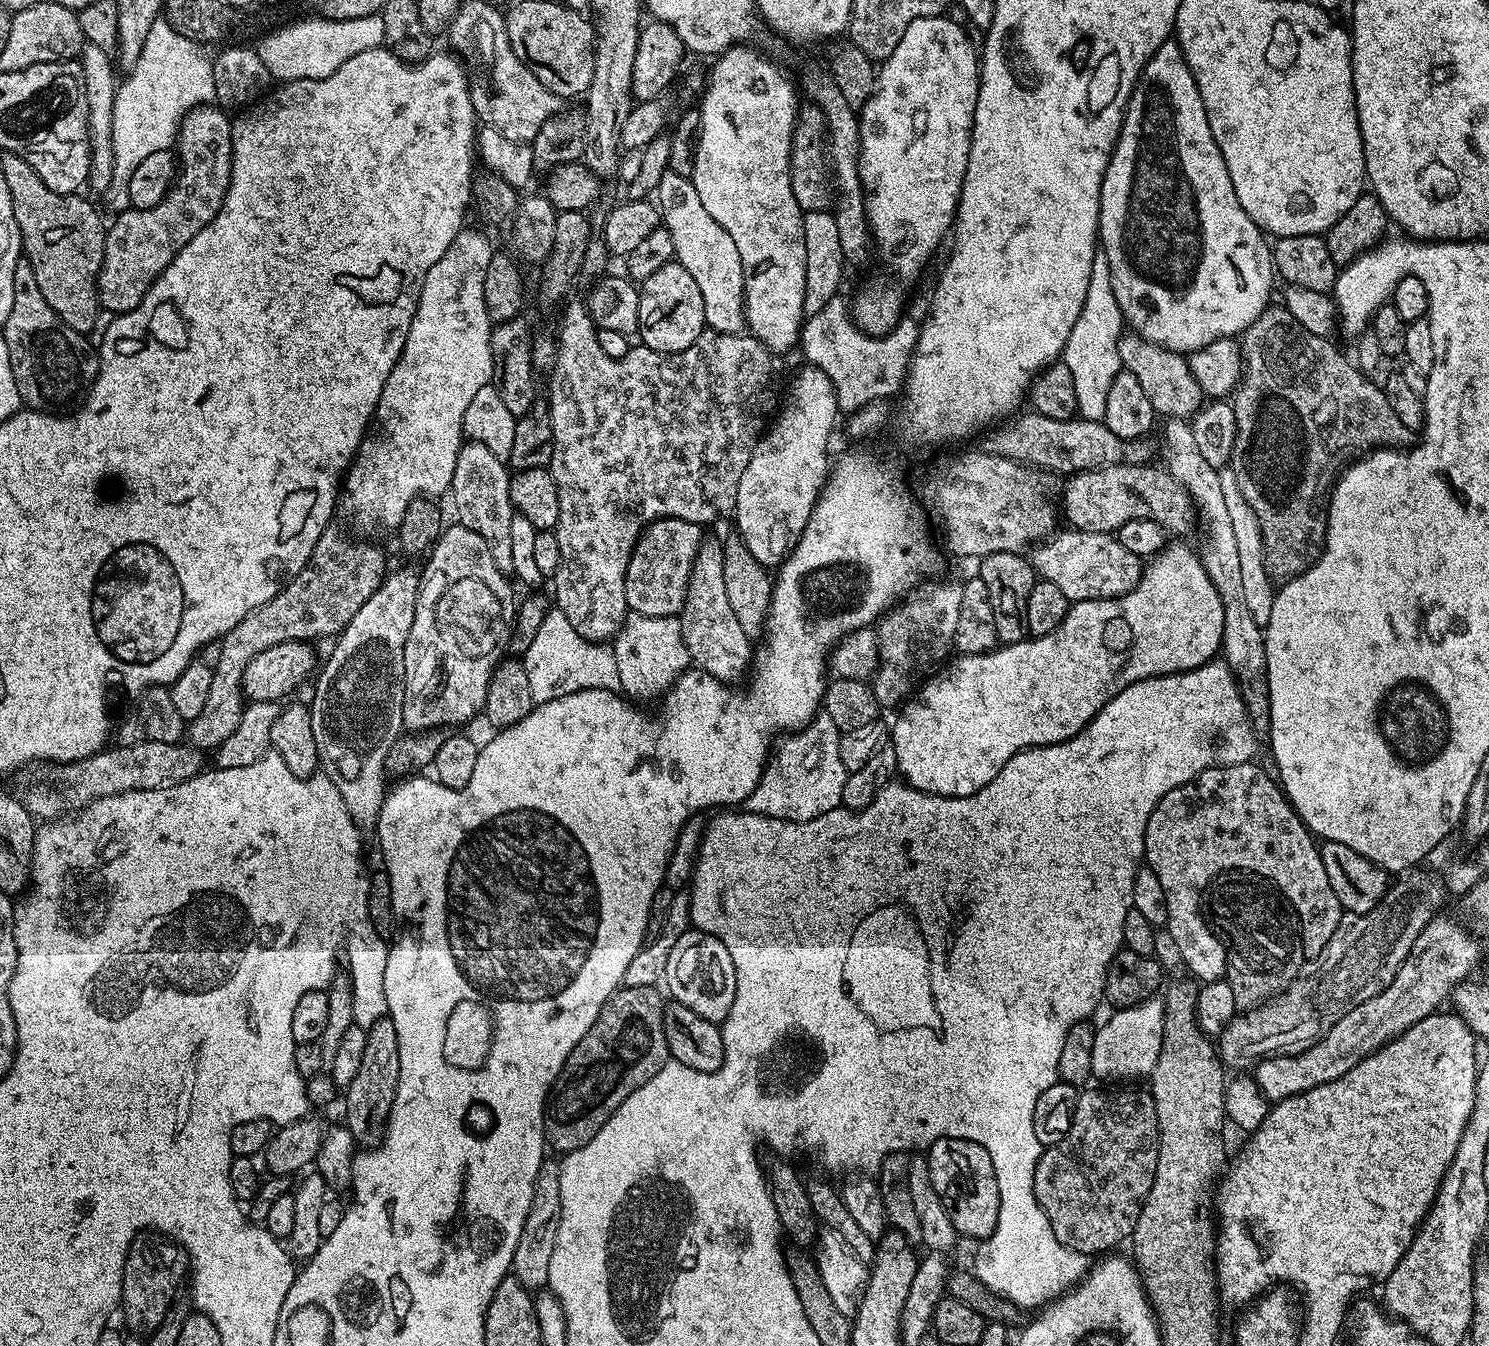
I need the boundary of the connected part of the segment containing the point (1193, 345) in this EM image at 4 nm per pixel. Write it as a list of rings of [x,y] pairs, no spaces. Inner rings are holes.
[[[1168,39],[1165,44],[1146,62],[1140,80],[1132,89],[1124,110],[1124,119],[1120,122],[1120,139],[1116,141],[1116,149],[1108,158],[1108,165],[1100,187],[1100,238],[1099,247],[1110,262],[1110,282],[1114,286],[1114,298],[1118,298],[1118,306],[1124,315],[1124,323],[1135,335],[1141,336],[1152,344],[1162,346],[1171,352],[1191,354],[1202,350],[1202,346],[1210,346],[1210,342],[1225,338],[1239,337],[1269,307],[1268,295],[1272,292],[1274,281],[1274,265],[1272,249],[1265,233],[1242,210],[1242,202],[1234,194],[1234,182],[1230,182],[1230,170],[1226,170],[1226,158],[1222,158],[1222,150],[1218,150],[1218,142],[1214,142],[1214,134],[1210,134],[1210,122],[1206,118],[1206,106],[1202,106],[1202,94],[1198,90],[1198,82],[1194,82],[1194,74],[1190,74],[1190,66],[1182,54],[1180,45],[1175,39]]]

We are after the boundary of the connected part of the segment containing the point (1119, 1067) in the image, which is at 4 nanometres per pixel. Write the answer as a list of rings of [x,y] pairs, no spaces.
[[[1150,997],[1134,1007],[1117,1009],[1112,1016],[1101,1026],[1097,1027],[1094,1040],[1091,1070],[1095,1079],[1102,1082],[1132,1082],[1144,1076],[1149,1077],[1157,1064],[1158,1054],[1161,1052],[1162,1034],[1164,1033],[1164,1004],[1159,997]]]

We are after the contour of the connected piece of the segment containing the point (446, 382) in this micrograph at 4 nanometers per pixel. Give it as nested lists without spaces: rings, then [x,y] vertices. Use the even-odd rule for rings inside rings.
[[[465,230],[458,234],[458,238],[454,238],[454,242],[450,242],[450,250],[446,250],[446,254],[442,254],[442,258],[438,258],[438,262],[434,262],[434,266],[430,266],[430,274],[426,274],[426,282],[422,286],[422,294],[420,295],[420,301],[418,302],[418,310],[414,314],[414,322],[410,322],[410,334],[406,338],[406,346],[404,347],[404,353],[398,358],[398,362],[394,366],[394,370],[390,370],[390,378],[386,378],[386,386],[382,386],[382,398],[378,398],[378,406],[376,407],[376,414],[372,417],[372,423],[367,432],[364,434],[364,441],[360,443],[360,449],[356,451],[356,459],[352,461],[352,465],[348,467],[348,471],[342,480],[342,512],[352,519],[352,524],[356,528],[361,528],[364,532],[372,532],[375,528],[390,528],[390,530],[396,530],[399,523],[402,522],[403,515],[406,514],[407,507],[412,502],[420,497],[425,498],[437,498],[449,491],[452,486],[452,479],[454,478],[454,462],[458,462],[458,450],[462,441],[465,439],[464,434],[464,419],[466,418],[466,410],[470,406],[470,402],[474,398],[474,394],[478,394],[478,390],[482,390],[482,386],[492,384],[492,319],[488,316],[486,310],[486,298],[482,294],[482,282],[486,282],[486,266],[490,266],[490,258],[494,254],[494,247],[480,232],[471,232],[471,230]]]

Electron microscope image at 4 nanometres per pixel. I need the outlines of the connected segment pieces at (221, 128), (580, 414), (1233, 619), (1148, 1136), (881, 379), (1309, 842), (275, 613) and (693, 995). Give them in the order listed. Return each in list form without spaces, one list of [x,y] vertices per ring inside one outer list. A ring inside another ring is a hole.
[[[201,106],[193,109],[181,122],[179,137],[174,144],[174,148],[178,153],[178,175],[172,187],[168,189],[167,196],[149,208],[129,207],[127,210],[121,211],[115,217],[117,220],[110,224],[110,227],[107,229],[104,237],[104,257],[100,267],[100,277],[96,280],[96,294],[100,298],[101,309],[117,314],[134,310],[134,306],[138,306],[142,302],[142,298],[146,298],[150,286],[154,286],[154,282],[162,274],[162,270],[166,270],[166,266],[170,266],[170,262],[179,254],[182,246],[186,246],[186,242],[190,242],[190,238],[194,238],[194,234],[198,234],[198,230],[210,226],[214,222],[218,210],[222,210],[222,202],[226,198],[228,187],[230,186],[230,178],[232,177],[232,120],[229,113],[219,106]]]
[[[569,299],[563,305],[563,308],[565,307],[564,321],[560,324],[560,332],[558,331],[556,365],[552,367],[550,373],[552,385],[549,386],[548,394],[546,394],[550,418],[553,422],[550,471],[554,478],[554,486],[558,490],[558,506],[560,507],[558,522],[554,529],[560,551],[558,570],[554,577],[554,583],[556,583],[554,604],[559,612],[566,614],[566,618],[570,618],[570,626],[574,626],[574,630],[578,630],[582,638],[608,642],[615,637],[621,624],[624,623],[625,616],[630,612],[626,602],[626,570],[634,546],[640,540],[644,529],[656,520],[669,518],[707,526],[707,524],[714,523],[719,516],[726,515],[727,512],[728,515],[735,513],[738,482],[742,482],[742,474],[750,462],[750,454],[754,454],[754,446],[759,442],[770,417],[777,411],[778,401],[782,396],[782,380],[780,384],[782,360],[777,353],[771,352],[764,343],[751,334],[711,330],[705,330],[694,343],[686,346],[686,350],[681,352],[655,352],[643,346],[632,346],[629,347],[626,354],[622,354],[622,358],[610,358],[610,354],[605,354],[602,346],[598,346],[596,323],[592,321],[592,316],[588,313],[587,303],[583,299],[571,300]]]
[[[1168,418],[1164,424],[1164,452],[1168,455],[1166,470],[1175,477],[1192,496],[1199,519],[1204,524],[1204,546],[1199,547],[1201,560],[1204,561],[1206,574],[1222,598],[1224,625],[1222,626],[1222,659],[1231,668],[1244,693],[1248,714],[1253,721],[1260,722],[1268,714],[1268,682],[1266,679],[1266,654],[1264,653],[1264,630],[1254,622],[1246,606],[1242,590],[1242,569],[1238,563],[1240,547],[1234,538],[1234,525],[1230,522],[1230,513],[1226,507],[1226,498],[1222,498],[1220,473],[1198,450],[1191,423],[1184,418]]]
[[[1098,1086],[1102,1088],[1089,1087],[1089,1092],[1081,1091],[1076,1098],[1076,1109],[1072,1115],[1070,1122],[1070,1130],[1066,1130],[1066,1138],[1062,1138],[1062,1142],[1047,1145],[1041,1151],[1038,1158],[1038,1166],[1034,1170],[1034,1194],[1036,1201],[1040,1203],[1040,1208],[1046,1214],[1046,1218],[1050,1222],[1050,1226],[1054,1230],[1054,1238],[1058,1238],[1058,1242],[1062,1242],[1070,1250],[1075,1252],[1083,1252],[1085,1256],[1095,1257],[1095,1252],[1099,1254],[1108,1254],[1116,1248],[1120,1243],[1127,1241],[1131,1237],[1134,1226],[1138,1222],[1138,1214],[1140,1207],[1144,1205],[1146,1194],[1150,1194],[1150,1186],[1154,1182],[1154,1174],[1158,1170],[1158,1146],[1160,1139],[1158,1138],[1158,1114],[1154,1110],[1154,1098],[1151,1091],[1131,1092],[1128,1086]]]
[[[837,294],[832,297],[822,310],[814,314],[807,315],[801,325],[800,338],[798,341],[802,351],[803,359],[813,367],[818,367],[832,380],[832,387],[836,392],[837,409],[844,414],[857,412],[867,405],[879,403],[889,399],[888,396],[903,389],[904,380],[908,374],[912,355],[916,350],[917,340],[920,337],[920,324],[918,320],[901,317],[892,331],[884,337],[867,336],[852,319],[851,307],[848,301],[843,299],[843,295]]]
[[[1249,762],[1207,768],[1190,782],[1170,790],[1170,794],[1162,797],[1150,814],[1150,822],[1146,822],[1143,859],[1147,867],[1158,874],[1158,882],[1162,882],[1162,891],[1166,893],[1166,929],[1179,947],[1185,969],[1189,973],[1192,971],[1197,976],[1195,979],[1200,982],[1225,979],[1228,971],[1224,941],[1210,927],[1202,911],[1206,889],[1221,872],[1255,872],[1280,889],[1280,893],[1292,903],[1292,909],[1296,912],[1305,957],[1311,958],[1326,950],[1326,942],[1334,938],[1334,930],[1338,930],[1340,919],[1346,914],[1340,907],[1338,894],[1334,894],[1330,886],[1330,878],[1326,878],[1326,866],[1322,866],[1317,841],[1302,823],[1299,814],[1292,809],[1283,788],[1258,765],[1259,763]]]
[[[325,534],[314,546],[306,566],[297,576],[291,577],[280,589],[280,593],[270,602],[266,602],[261,608],[256,608],[234,630],[230,630],[219,641],[220,653],[218,654],[218,666],[214,670],[214,682],[210,685],[210,695],[206,698],[206,707],[202,714],[194,718],[186,728],[186,740],[191,747],[201,750],[215,750],[234,734],[238,722],[242,722],[242,714],[246,707],[246,697],[243,690],[243,672],[258,654],[267,650],[270,646],[278,646],[287,640],[311,641],[311,636],[335,637],[349,622],[362,610],[362,605],[370,602],[370,594],[380,588],[386,575],[384,568],[384,552],[376,544],[348,544],[344,548],[344,540],[340,536]]]
[[[690,930],[674,942],[674,950],[670,950],[670,958],[666,961],[666,974],[662,981],[668,987],[667,995],[682,1006],[690,1006],[694,1014],[706,1018],[715,1024],[723,1024],[726,1014],[730,1014],[730,1006],[734,1006],[734,990],[736,989],[736,971],[730,958],[730,950],[722,946],[717,936],[709,932]]]

